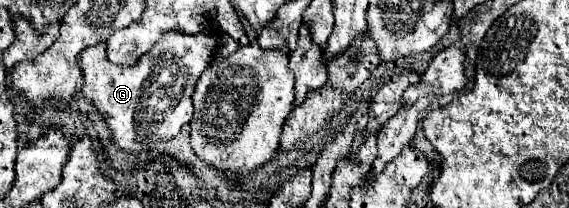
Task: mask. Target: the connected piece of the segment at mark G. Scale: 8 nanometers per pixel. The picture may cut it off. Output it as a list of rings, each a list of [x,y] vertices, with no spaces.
[[[203,29],[197,35],[169,31],[135,65],[111,63],[107,59],[106,43],[87,47],[83,55],[79,55],[79,65],[85,77],[83,95],[91,99],[99,111],[103,111],[117,147],[137,155],[145,147],[155,147],[163,139],[167,141],[177,137],[191,121],[191,95],[195,91],[195,83],[207,63],[215,57],[217,49],[219,35],[215,29]]]

